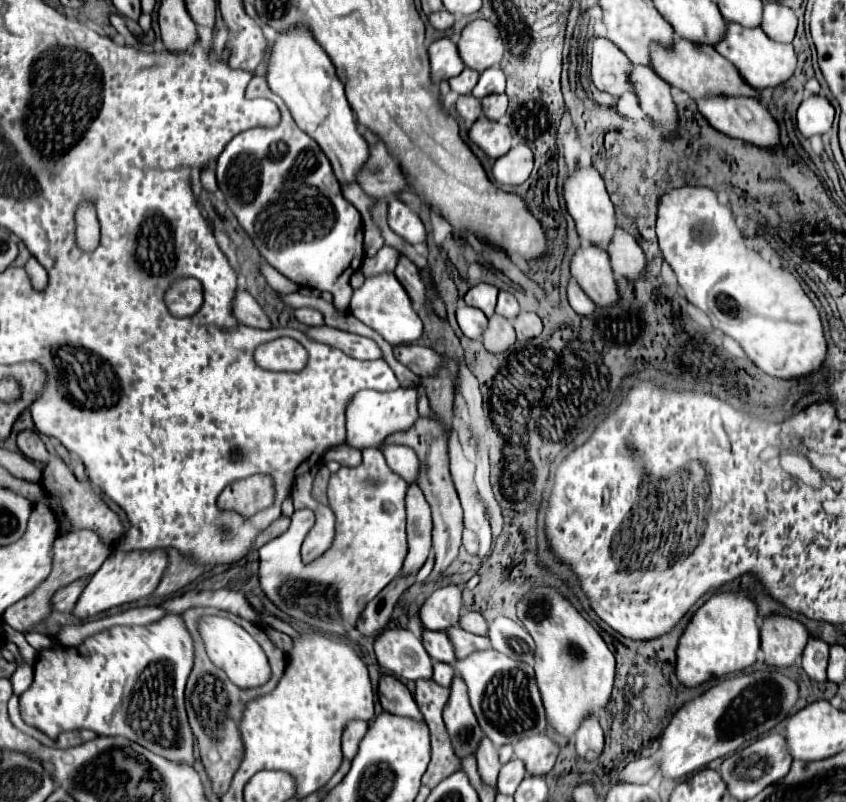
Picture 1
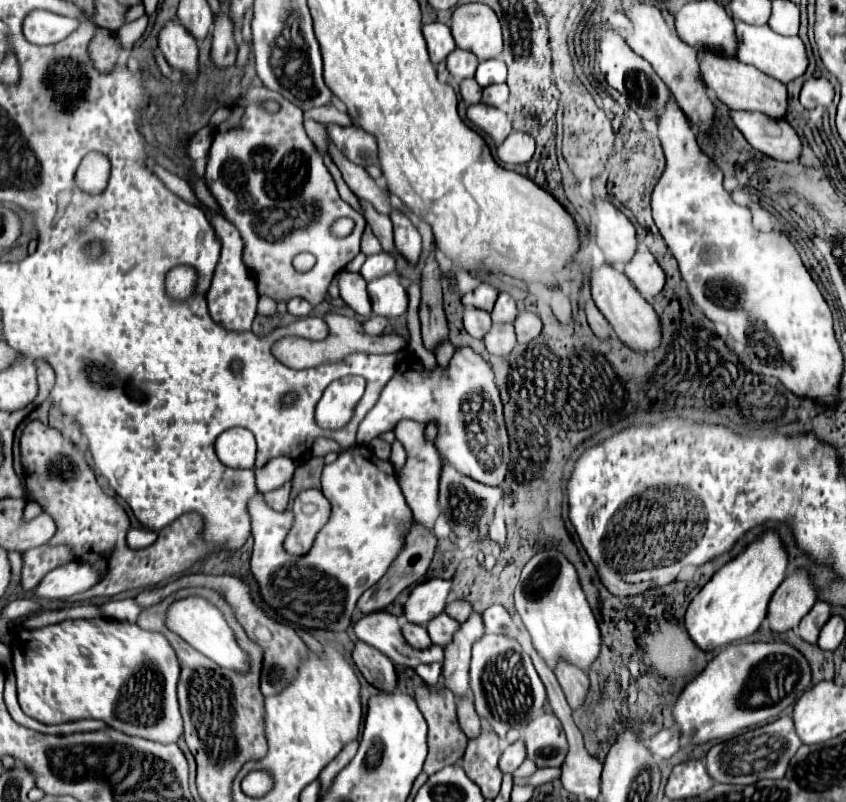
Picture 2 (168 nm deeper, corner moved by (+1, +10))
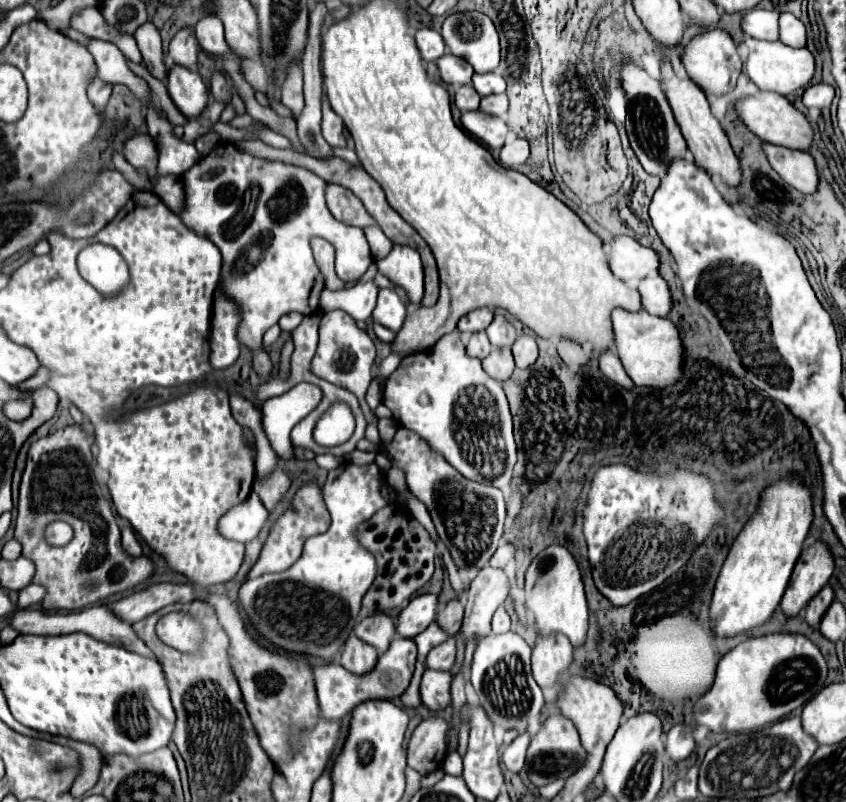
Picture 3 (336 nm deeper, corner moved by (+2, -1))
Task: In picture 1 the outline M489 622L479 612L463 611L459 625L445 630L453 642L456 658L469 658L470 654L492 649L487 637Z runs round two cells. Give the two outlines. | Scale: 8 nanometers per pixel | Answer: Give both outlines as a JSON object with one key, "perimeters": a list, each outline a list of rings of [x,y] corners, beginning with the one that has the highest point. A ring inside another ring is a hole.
{"perimeters":[[[[464,610],[459,621],[459,626],[463,630],[466,630],[466,632],[477,634],[477,636],[487,636],[489,622],[479,612]]],[[[459,625],[452,626],[445,632],[450,636],[450,641],[453,642],[458,660],[469,658],[470,654],[474,652],[492,649],[490,639],[487,636],[477,636],[477,634],[466,632]]]]}

